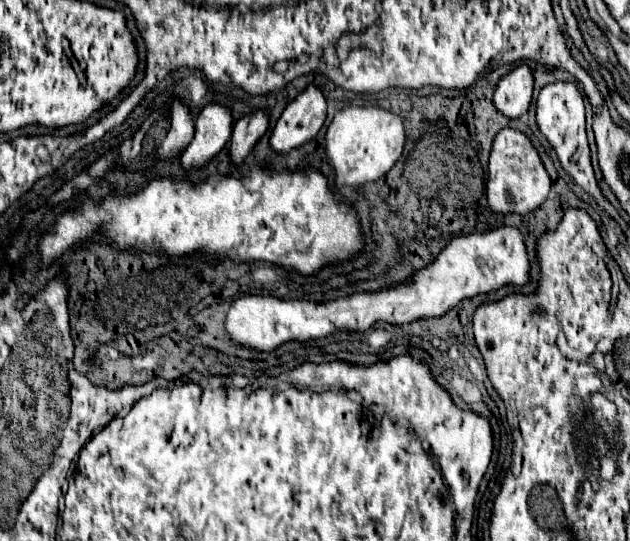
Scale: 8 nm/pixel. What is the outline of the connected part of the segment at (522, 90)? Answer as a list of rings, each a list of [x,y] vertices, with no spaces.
[[[520,65],[500,79],[494,91],[494,105],[500,113],[514,119],[528,111],[532,101],[534,75],[528,65]]]

